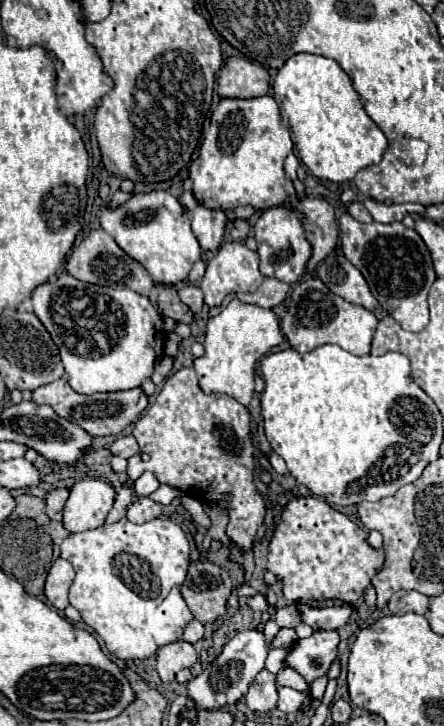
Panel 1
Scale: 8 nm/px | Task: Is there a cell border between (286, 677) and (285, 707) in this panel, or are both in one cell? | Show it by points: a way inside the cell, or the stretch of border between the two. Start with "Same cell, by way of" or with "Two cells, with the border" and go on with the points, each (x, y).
Two cells, with the border (277, 688), (291, 687), (293, 690), (300, 691), (301, 694), (307, 694)

